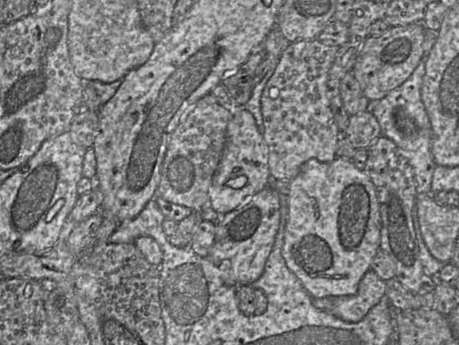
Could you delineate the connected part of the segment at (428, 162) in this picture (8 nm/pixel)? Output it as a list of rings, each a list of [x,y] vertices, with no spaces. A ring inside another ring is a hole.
[[[426,30],[423,44],[424,53],[410,77],[382,99],[369,101],[367,108],[367,111],[376,117],[381,134],[396,144],[402,156],[406,158],[412,167],[417,195],[431,194],[433,172],[437,166],[431,153],[431,124],[421,100],[421,86],[425,75],[425,65],[436,39],[437,32]]]

